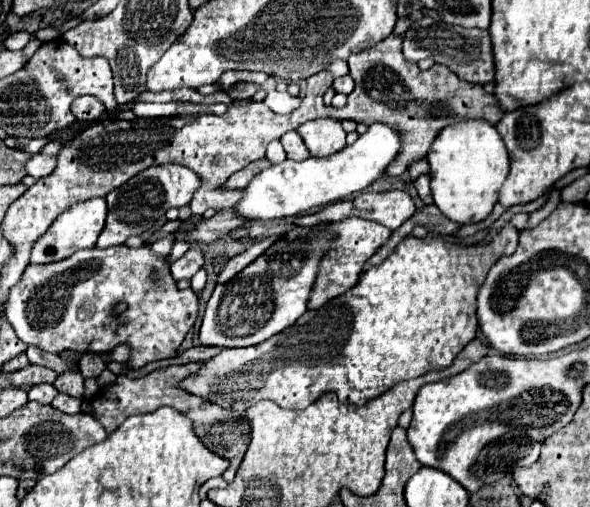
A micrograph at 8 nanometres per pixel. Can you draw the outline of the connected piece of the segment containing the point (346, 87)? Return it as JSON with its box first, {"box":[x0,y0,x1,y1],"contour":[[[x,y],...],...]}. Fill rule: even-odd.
{"box":[334,75,354,95],"contour":[[[346,75],[346,77],[338,77],[336,81],[334,81],[334,91],[336,93],[344,93],[344,95],[350,95],[352,93],[352,89],[354,89],[354,79],[350,77],[350,75]]]}

